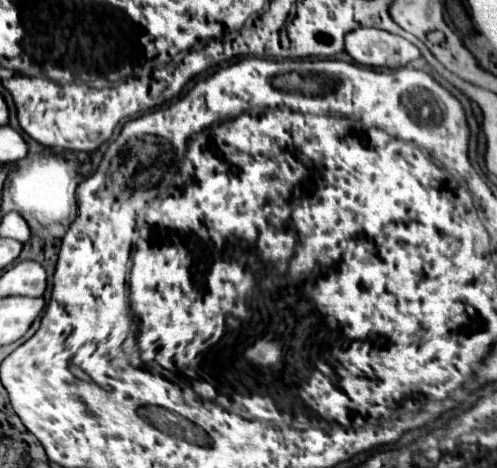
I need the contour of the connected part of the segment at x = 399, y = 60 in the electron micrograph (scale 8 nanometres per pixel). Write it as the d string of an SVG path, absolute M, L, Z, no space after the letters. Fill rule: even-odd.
M356 28L346 36L346 52L364 66L400 68L420 58L420 50L402 36L376 28Z

